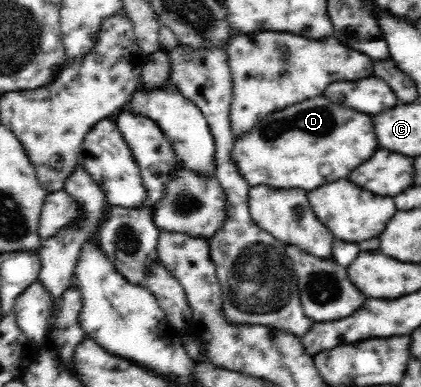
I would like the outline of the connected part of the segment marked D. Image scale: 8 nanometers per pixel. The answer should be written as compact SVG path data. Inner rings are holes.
M323 96L313 97L268 114L250 130L250 133L236 140L232 157L250 186L267 185L310 191L335 180L348 178L351 170L369 160L369 156L379 148L377 134L373 132L374 118Z

